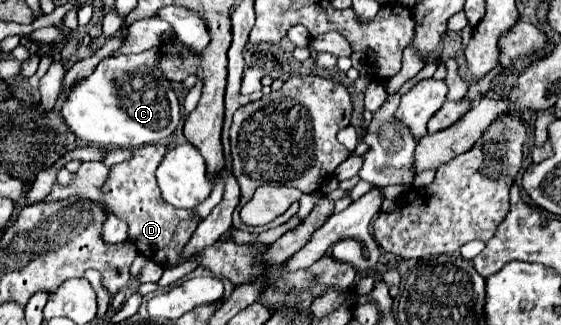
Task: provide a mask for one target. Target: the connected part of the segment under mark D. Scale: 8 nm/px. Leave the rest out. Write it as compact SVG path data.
M165 144L135 148L133 160L113 166L109 180L105 182L105 200L109 200L109 206L113 208L113 212L117 212L117 216L125 216L129 224L127 240L135 244L145 258L161 264L163 268L173 268L187 260L183 258L183 248L187 246L189 238L197 228L197 216L193 214L193 210L173 208L163 200L155 178L155 170L165 158L165 154L167 154Z

